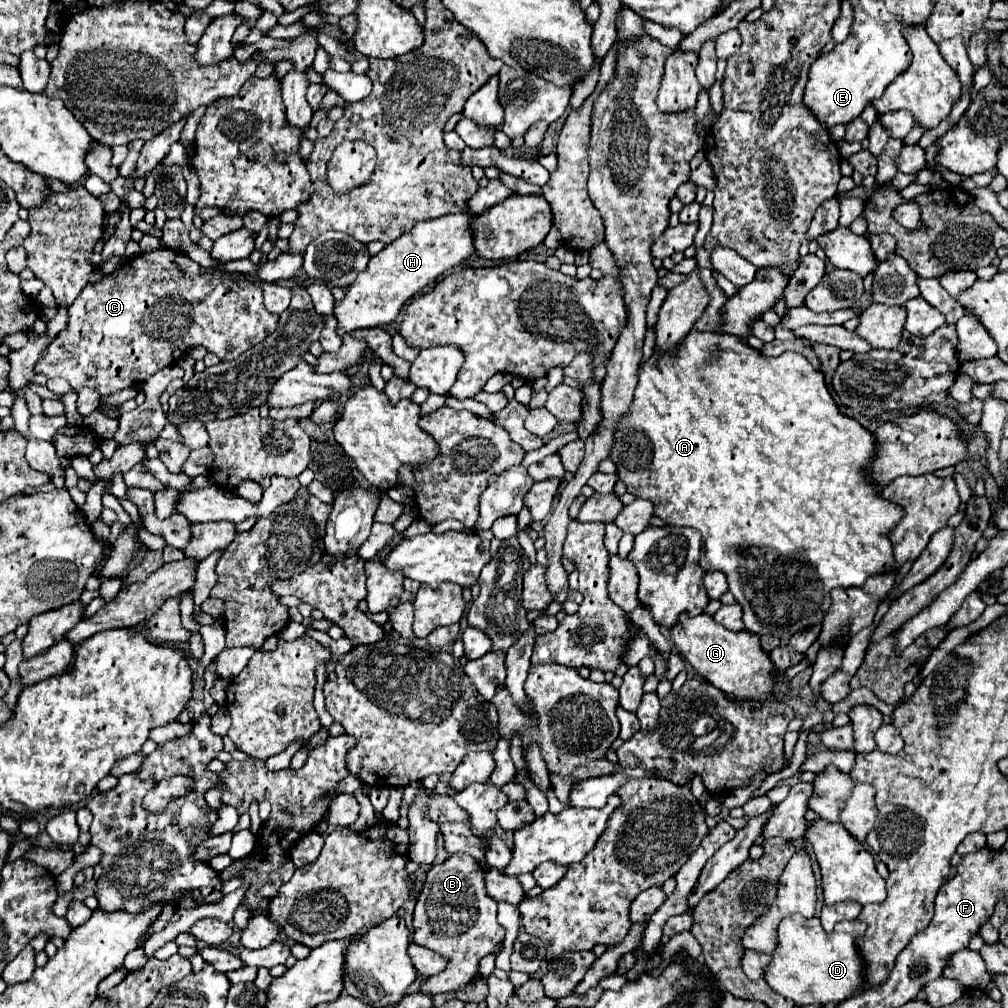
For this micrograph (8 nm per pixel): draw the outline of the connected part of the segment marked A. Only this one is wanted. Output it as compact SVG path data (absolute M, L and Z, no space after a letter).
M691 329L689 335L675 347L675 353L653 351L649 361L641 363L639 371L639 383L631 409L623 419L617 421L619 425L615 427L609 459L617 465L617 477L627 485L627 493L649 499L655 505L653 515L663 519L667 525L689 525L701 533L703 543L699 563L705 571L725 573L729 591L735 595L737 603L743 605L743 623L747 631L755 635L783 635L795 627L797 631L803 631L807 625L823 621L823 613L827 613L831 605L831 589L857 587L863 585L867 577L893 569L893 549L887 533L895 527L895 521L903 517L903 509L899 509L899 505L891 505L891 501L883 501L879 491L861 475L863 467L875 453L875 437L855 419L839 413L839 407L835 405L823 381L823 373L815 369L801 353L787 351L769 359L735 335Z

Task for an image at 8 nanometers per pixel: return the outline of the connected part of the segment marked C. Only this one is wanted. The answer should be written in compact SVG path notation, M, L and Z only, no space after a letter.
M157 249L125 261L119 271L115 269L111 275L105 275L103 281L87 285L69 307L67 327L55 337L33 369L49 379L63 377L75 391L89 387L105 397L149 379L153 373L173 365L187 349L197 345L203 345L221 361L237 359L241 353L271 335L277 329L277 321L279 315L269 313L263 305L261 287L245 281L243 275L237 275L237 279L201 275L201 265L191 261L187 255L173 249Z

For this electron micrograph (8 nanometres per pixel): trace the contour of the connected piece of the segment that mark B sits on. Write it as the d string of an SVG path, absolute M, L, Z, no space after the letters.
M455 853L429 869L425 887L415 903L413 927L415 943L451 961L439 977L431 977L421 985L421 991L431 995L465 989L475 977L479 961L489 953L499 953L505 939L505 929L497 923L497 901L487 895L483 871L467 853Z

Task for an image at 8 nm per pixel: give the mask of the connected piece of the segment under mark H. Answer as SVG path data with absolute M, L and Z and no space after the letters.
M471 213L421 221L411 231L403 233L393 243L385 245L377 255L373 255L367 263L367 269L357 275L357 279L347 285L345 297L335 301L333 315L337 319L337 333L345 335L355 329L379 327L391 323L403 303L411 299L415 293L435 283L435 279L463 263L473 255L473 239L471 239Z

